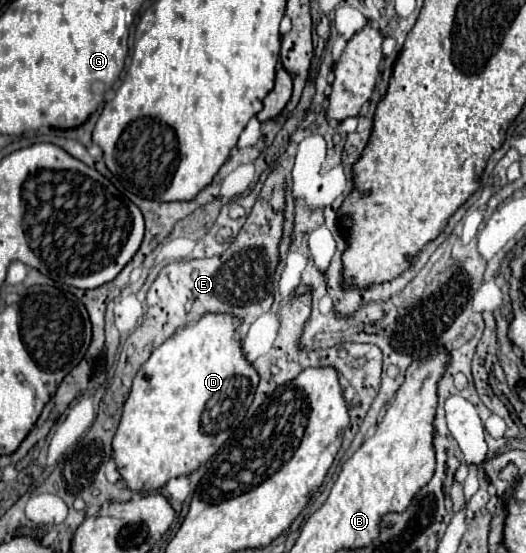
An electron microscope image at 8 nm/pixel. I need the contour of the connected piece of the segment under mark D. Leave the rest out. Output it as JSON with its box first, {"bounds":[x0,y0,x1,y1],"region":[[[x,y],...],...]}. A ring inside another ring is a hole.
{"bounds":[112,313,258,491],"region":[[[208,313],[198,323],[180,329],[174,337],[164,341],[140,367],[112,441],[112,457],[128,489],[154,491],[164,487],[172,477],[190,475],[220,449],[244,419],[258,387],[258,373],[242,355],[240,341],[234,339],[236,327],[236,317]]]}

